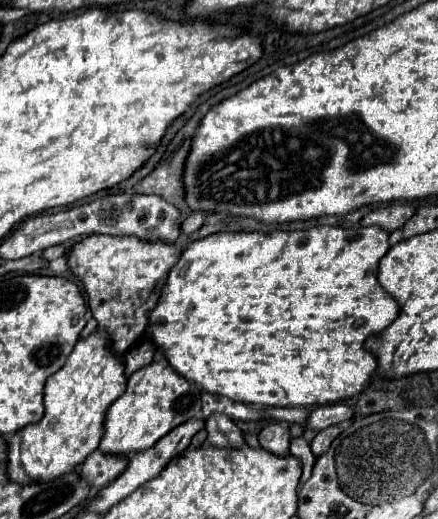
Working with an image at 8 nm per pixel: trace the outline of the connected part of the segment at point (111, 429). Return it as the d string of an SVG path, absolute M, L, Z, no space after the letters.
M165 358L133 372L127 380L127 390L119 396L105 414L103 438L99 452L111 456L129 456L153 448L165 434L189 418L201 416L201 392L197 384L189 384L179 376Z

